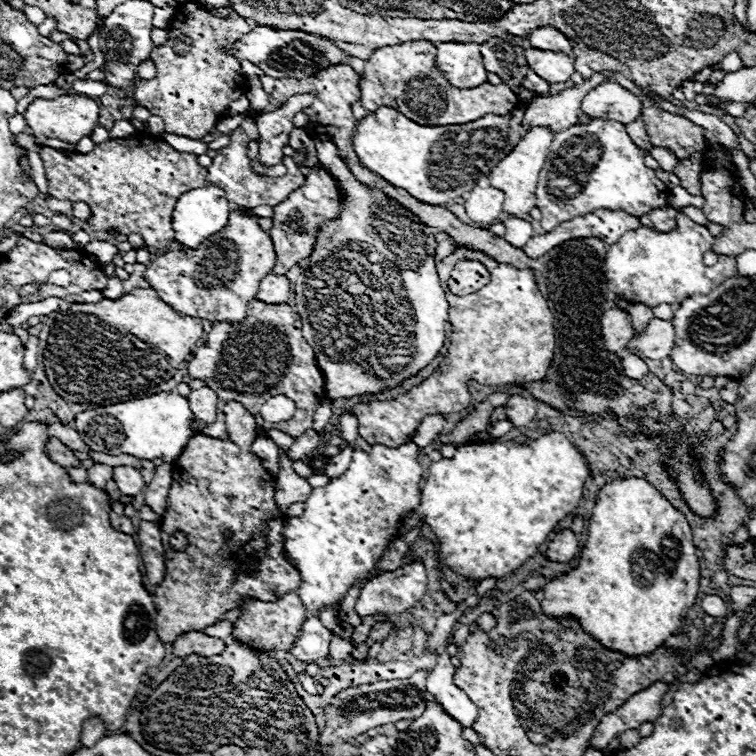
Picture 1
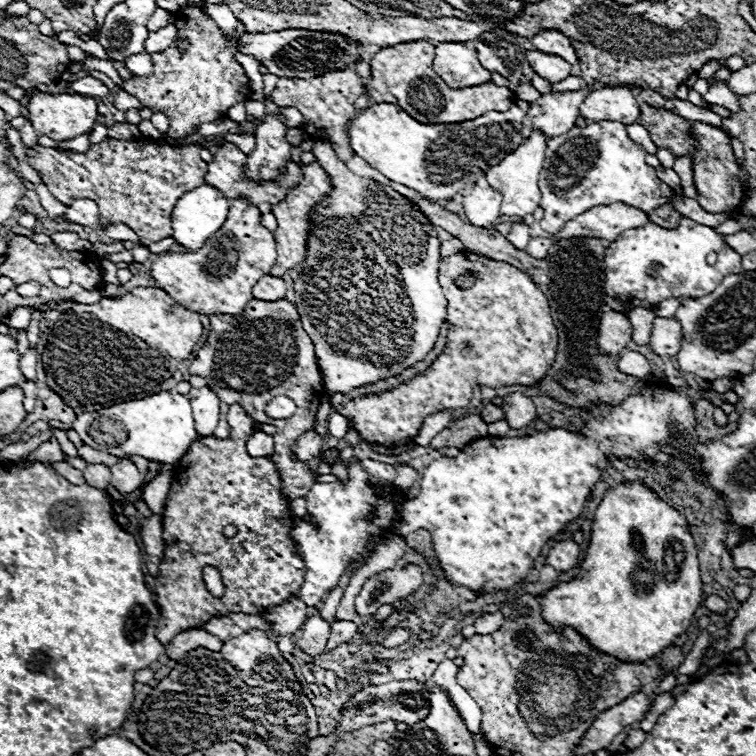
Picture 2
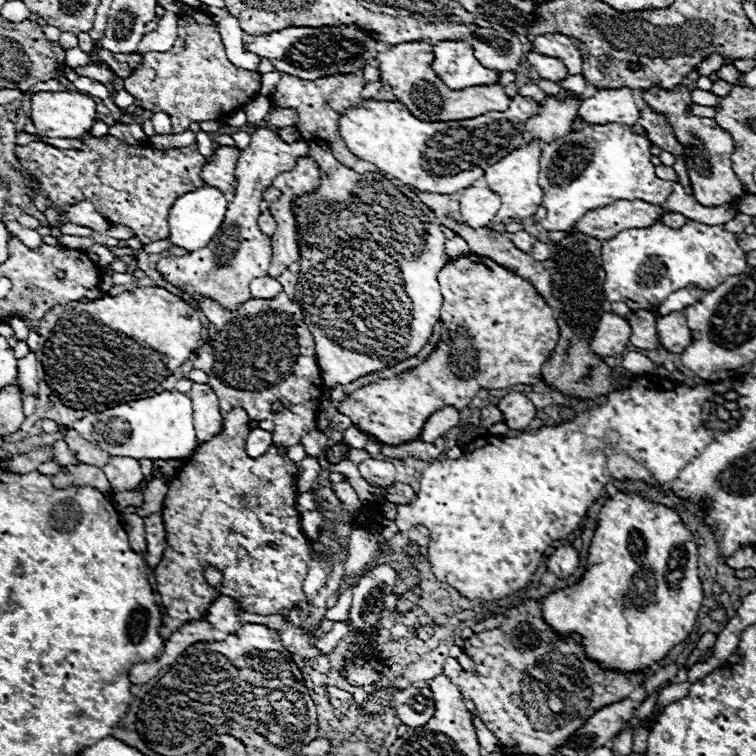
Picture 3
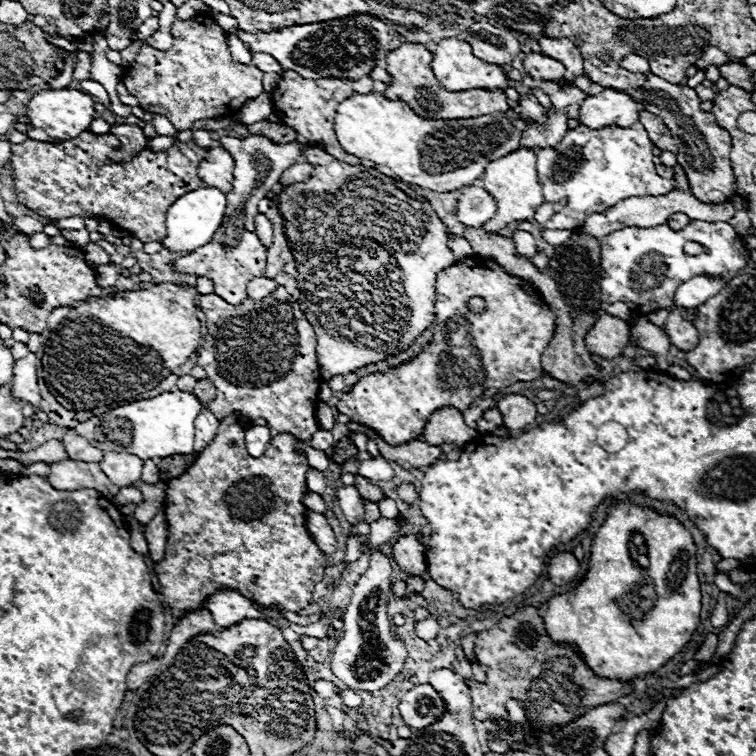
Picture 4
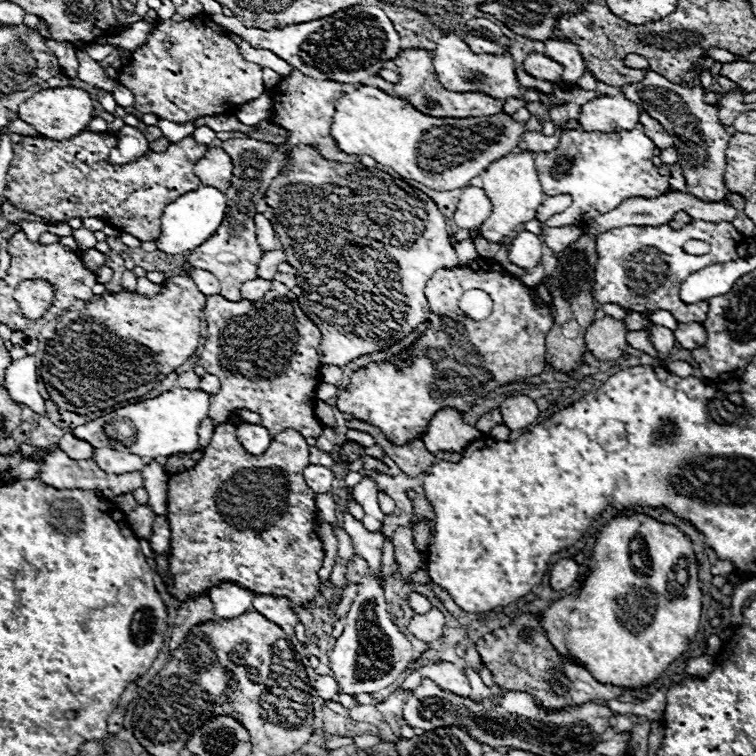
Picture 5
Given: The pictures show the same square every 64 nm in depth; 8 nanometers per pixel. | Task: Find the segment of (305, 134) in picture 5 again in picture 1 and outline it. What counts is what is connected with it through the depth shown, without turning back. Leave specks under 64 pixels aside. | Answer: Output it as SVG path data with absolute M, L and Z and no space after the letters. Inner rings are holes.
M336 64L334 68L324 68L322 72L318 72L318 76L310 76L306 80L290 80L290 78L282 78L276 80L276 88L272 92L272 98L278 100L280 104L284 104L290 96L294 94L308 94L314 92L316 100L312 102L310 108L306 108L304 112L310 118L310 126L306 126L306 132L312 134L312 124L314 124L314 134L318 134L318 124L322 128L322 134L330 136L338 148L338 154L342 158L346 158L352 152L352 144L350 144L350 134L356 126L356 118L352 114L352 104L360 98L360 86L358 86L358 74L346 66L346 64Z

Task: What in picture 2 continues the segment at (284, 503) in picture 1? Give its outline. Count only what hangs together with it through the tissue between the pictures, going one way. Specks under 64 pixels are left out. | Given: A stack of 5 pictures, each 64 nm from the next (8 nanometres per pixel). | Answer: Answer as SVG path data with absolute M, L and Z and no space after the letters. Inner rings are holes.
M252 298L244 306L244 314L240 314L240 316L210 314L208 318L210 318L208 340L204 342L204 346L198 350L196 358L192 360L190 374L200 374L200 376L204 376L208 380L208 386L220 398L220 412L222 414L226 414L232 404L240 404L256 422L274 424L278 428L276 436L274 436L274 460L278 464L278 470L280 470L282 478L282 493L286 494L290 500L306 496L314 484L315 472L310 470L310 466L306 462L290 459L290 453L291 448L296 444L296 440L304 432L314 428L316 410L318 410L318 406L320 406L320 402L322 402L322 398L326 394L324 394L322 374L320 374L320 368L316 364L314 344L312 344L310 336L304 332L302 324L300 324L300 314L298 314L296 306L292 302L288 302L286 298L280 298L276 302L266 302L266 300ZM274 396L288 396L288 398L292 398L296 402L296 406L298 406L296 414L292 414L290 418L284 418L284 420L268 418L264 414L264 408Z

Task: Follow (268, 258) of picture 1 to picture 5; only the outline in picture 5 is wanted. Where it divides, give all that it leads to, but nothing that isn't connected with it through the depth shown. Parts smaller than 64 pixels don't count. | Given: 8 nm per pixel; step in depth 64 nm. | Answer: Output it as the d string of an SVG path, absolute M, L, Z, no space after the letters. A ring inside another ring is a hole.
M236 138L236 140L224 140L222 148L228 152L234 164L234 176L238 182L232 182L232 186L226 190L228 198L228 208L226 208L226 220L218 226L218 232L206 240L206 244L200 244L194 252L188 256L188 264L212 272L218 282L222 284L220 296L226 300L238 302L240 288L246 280L256 278L256 266L258 260L262 258L262 250L256 242L256 232L254 232L254 214L256 214L256 202L264 198L266 188L274 180L274 176L284 168L286 162L286 148L272 146L268 142L260 142L254 138Z

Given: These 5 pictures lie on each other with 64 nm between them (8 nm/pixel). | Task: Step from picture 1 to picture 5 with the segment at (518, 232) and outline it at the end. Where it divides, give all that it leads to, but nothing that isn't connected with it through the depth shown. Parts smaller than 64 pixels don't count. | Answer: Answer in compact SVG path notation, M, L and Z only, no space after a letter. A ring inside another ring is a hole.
M520 232L510 242L508 262L524 268L526 272L534 272L534 268L542 262L542 240L532 232Z

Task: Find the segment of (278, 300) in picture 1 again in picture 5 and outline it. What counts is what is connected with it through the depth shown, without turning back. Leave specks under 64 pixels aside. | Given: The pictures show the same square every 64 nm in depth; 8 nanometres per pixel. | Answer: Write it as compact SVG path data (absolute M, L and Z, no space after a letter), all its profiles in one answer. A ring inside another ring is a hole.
M248 280L244 286L242 286L242 298L244 300L260 300L266 292L270 290L270 280Z

